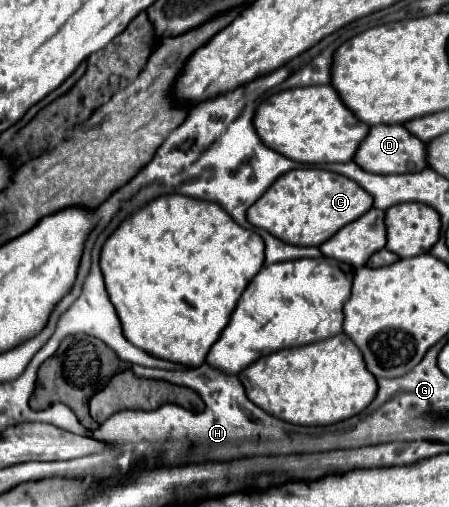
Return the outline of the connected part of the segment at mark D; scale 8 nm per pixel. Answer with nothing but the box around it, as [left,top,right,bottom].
[354,125,428,173]

